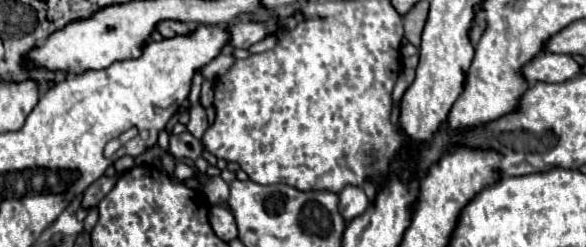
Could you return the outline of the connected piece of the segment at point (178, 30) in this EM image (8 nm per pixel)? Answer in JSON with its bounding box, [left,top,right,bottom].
[155,20,193,38]

